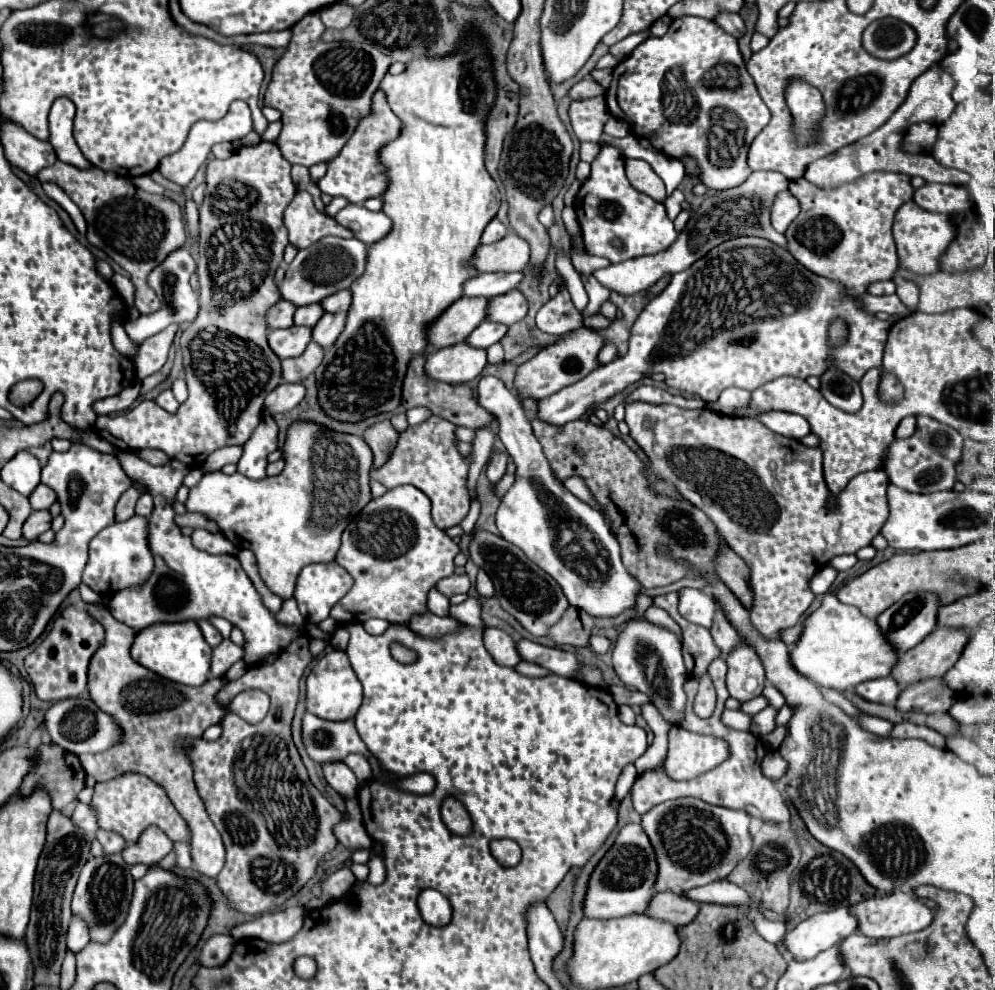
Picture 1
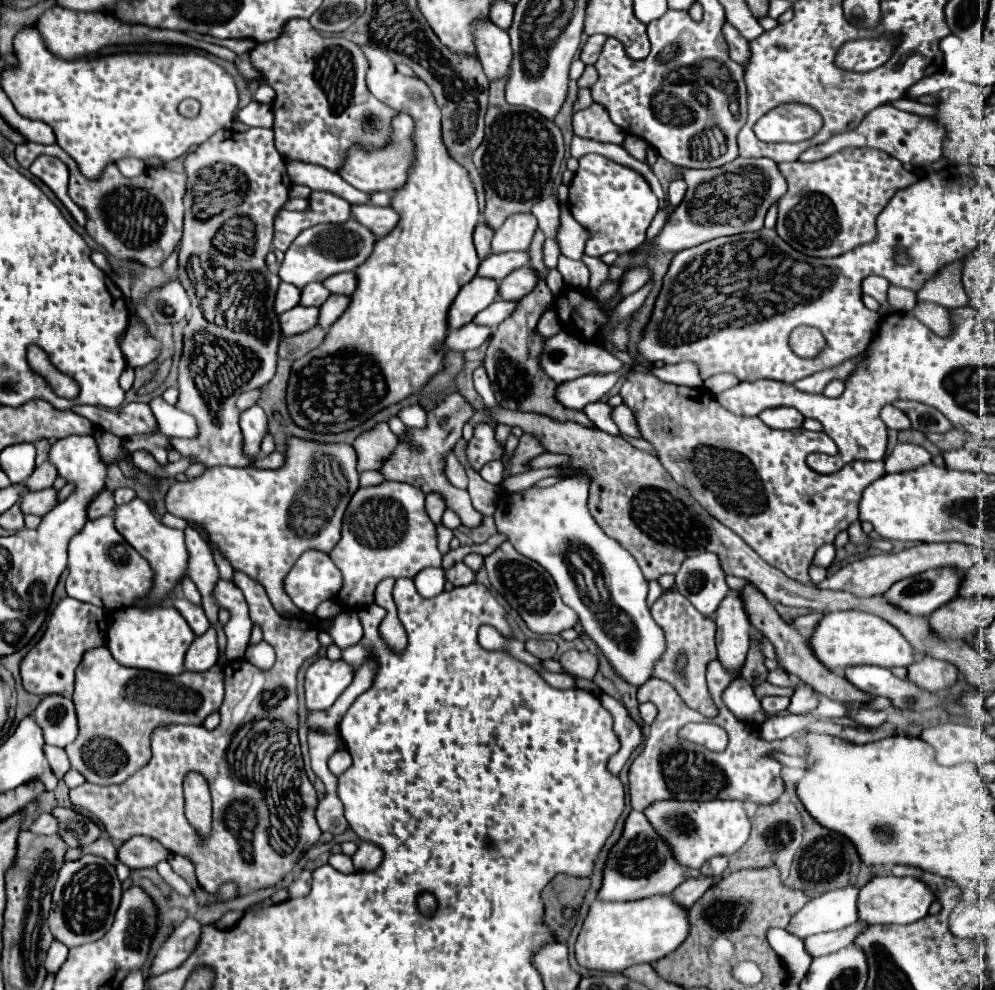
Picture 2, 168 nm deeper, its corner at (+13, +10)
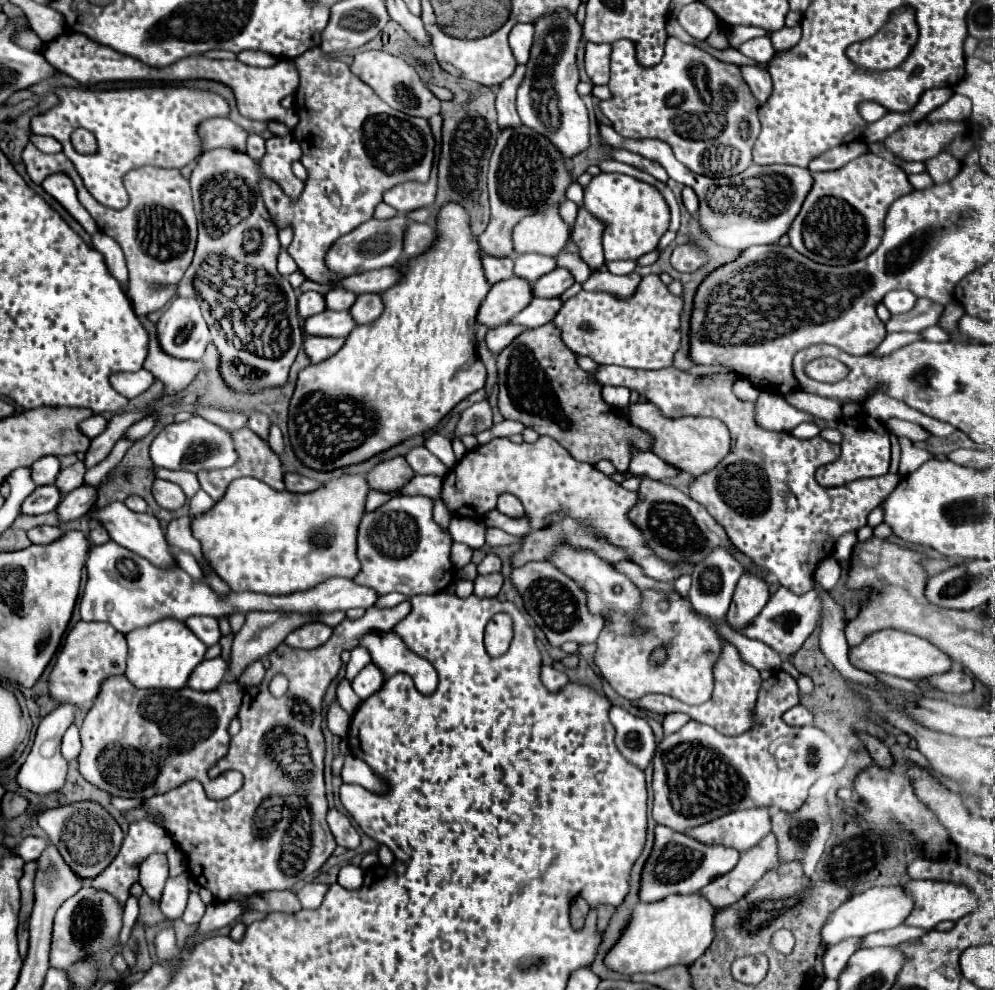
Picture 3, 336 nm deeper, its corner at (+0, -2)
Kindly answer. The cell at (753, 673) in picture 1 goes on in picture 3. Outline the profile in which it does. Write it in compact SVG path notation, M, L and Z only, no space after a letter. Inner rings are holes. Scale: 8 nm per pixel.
M745 572L735 588L735 596L731 602L731 608L727 612L727 624L735 630L745 628L755 620L755 616L761 612L761 608L769 600L769 586L759 576L753 576L751 572Z

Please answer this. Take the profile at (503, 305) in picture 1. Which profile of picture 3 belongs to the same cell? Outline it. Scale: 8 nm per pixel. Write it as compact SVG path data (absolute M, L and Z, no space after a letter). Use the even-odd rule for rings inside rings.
M555 268L553 272L545 274L533 284L533 296L535 298L559 298L571 284L573 276L565 268Z

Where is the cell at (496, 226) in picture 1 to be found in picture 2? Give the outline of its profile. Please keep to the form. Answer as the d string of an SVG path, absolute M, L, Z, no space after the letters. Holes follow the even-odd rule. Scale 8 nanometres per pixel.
M480 222L480 224L476 226L476 230L474 230L474 246L476 246L476 250L478 250L480 260L484 260L486 256L492 254L492 250L490 250L492 234L494 234L494 232L492 232L490 228L486 228L484 222Z

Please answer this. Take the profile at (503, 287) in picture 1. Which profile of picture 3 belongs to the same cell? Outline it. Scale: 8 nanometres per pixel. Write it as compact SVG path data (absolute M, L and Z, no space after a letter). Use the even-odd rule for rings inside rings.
M521 254L515 258L515 276L527 280L527 282L537 282L541 276L551 272L555 268L555 258L541 256L541 254Z

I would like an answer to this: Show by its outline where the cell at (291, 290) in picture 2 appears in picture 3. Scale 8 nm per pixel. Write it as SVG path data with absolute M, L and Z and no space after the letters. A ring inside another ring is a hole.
M303 292L299 296L297 310L299 310L299 316L303 316L303 318L319 314L319 312L325 310L325 298L321 294L317 294L317 292Z

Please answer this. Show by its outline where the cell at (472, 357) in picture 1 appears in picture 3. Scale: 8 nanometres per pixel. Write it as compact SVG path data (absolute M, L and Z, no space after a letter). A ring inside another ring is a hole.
M503 324L503 326L497 326L497 328L491 328L485 336L485 342L487 342L487 348L493 352L493 354L499 354L505 346L509 346L513 342L513 338L517 338L525 328L521 326L513 326L513 324Z

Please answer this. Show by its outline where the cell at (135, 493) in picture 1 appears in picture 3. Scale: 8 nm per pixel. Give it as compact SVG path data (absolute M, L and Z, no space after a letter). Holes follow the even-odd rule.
M95 524L95 528L91 528L91 532L89 532L89 540L91 540L91 544L105 544L107 540L109 540L109 534L105 532L105 528L101 526L101 524Z

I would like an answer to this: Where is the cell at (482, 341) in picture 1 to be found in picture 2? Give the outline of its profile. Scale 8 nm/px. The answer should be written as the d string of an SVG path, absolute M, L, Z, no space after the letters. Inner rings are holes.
M494 300L494 304L490 304L486 310L482 310L476 318L474 318L474 322L476 324L482 324L482 326L490 326L490 328L496 328L502 320L506 320L512 312L514 312L514 308L516 308L516 300Z

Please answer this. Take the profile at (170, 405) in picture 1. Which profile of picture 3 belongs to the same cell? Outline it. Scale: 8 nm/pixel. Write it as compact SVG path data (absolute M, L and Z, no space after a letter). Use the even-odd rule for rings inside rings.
M193 416L185 422L171 422L167 424L153 444L149 446L149 456L153 460L153 466L157 468L169 468L169 470L189 470L199 472L207 464L207 454L217 454L217 468L227 468L237 460L237 454L233 450L233 442L229 438L229 432L221 426L201 418Z

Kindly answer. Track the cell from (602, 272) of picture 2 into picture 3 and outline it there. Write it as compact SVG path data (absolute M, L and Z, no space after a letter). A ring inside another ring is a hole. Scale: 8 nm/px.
M581 208L573 230L573 242L579 246L581 256L591 270L599 270L605 264L601 234L603 234L603 224L597 218L593 218L585 208Z

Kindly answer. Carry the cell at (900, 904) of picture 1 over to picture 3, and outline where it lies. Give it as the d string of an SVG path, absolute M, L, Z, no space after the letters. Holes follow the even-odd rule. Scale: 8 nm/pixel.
M911 880L905 884L905 888L915 902L915 908L907 916L907 926L933 930L939 922L955 922L977 908L977 898L967 886L961 884Z

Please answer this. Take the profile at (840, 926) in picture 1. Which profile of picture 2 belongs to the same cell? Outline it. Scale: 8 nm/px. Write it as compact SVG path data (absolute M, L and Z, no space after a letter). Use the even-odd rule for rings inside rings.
M838 888L812 898L798 914L792 916L786 930L798 938L806 938L820 932L838 930L858 922L858 888Z

